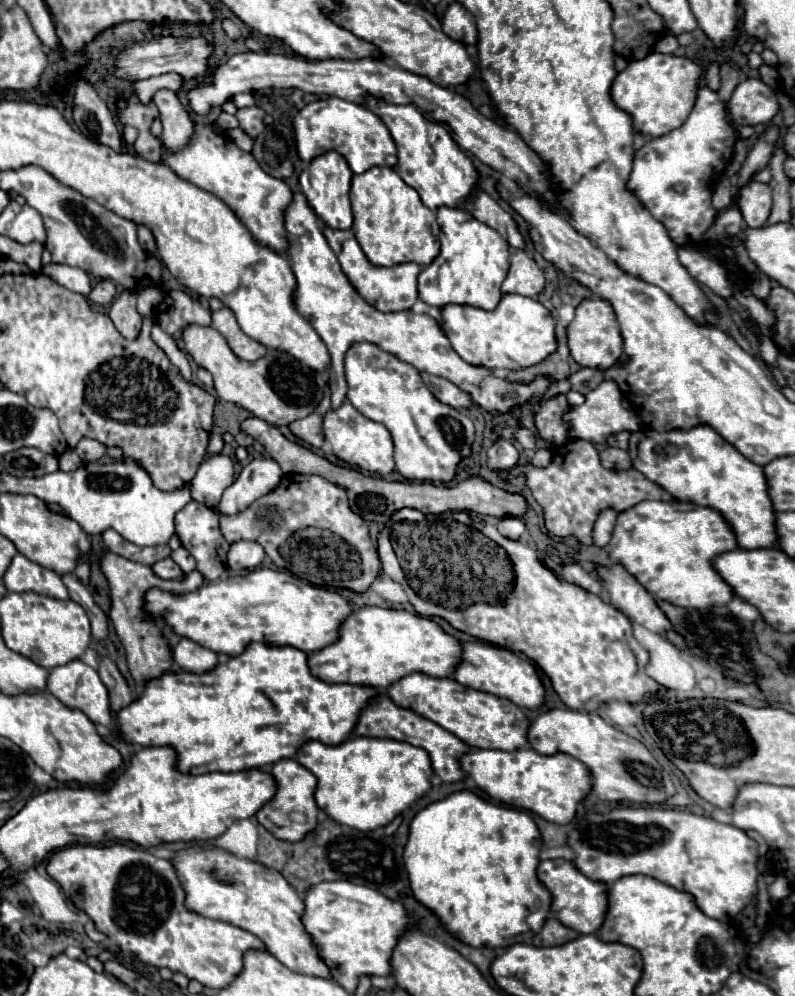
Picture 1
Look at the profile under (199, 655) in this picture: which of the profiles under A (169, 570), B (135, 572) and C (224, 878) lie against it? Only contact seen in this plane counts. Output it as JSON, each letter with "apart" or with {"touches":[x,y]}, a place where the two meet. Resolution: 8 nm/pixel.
{"A":"apart","B":{"touches":[171,658]},"C":"apart"}

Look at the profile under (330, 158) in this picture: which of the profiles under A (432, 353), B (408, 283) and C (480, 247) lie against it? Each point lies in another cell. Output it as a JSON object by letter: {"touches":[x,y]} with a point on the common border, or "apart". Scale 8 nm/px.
{"A":{"touches":[309,206]},"B":{"touches":[336,229]},"C":"apart"}

